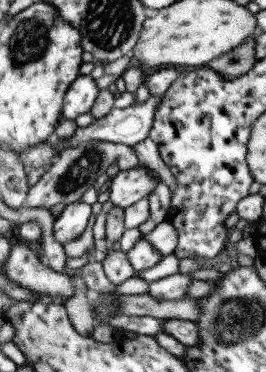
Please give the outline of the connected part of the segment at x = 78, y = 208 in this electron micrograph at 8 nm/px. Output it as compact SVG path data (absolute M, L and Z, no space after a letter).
M81 200L66 205L53 223L55 239L62 245L77 239L87 229L91 215L93 215L93 207Z

